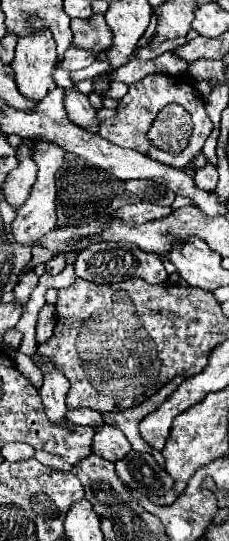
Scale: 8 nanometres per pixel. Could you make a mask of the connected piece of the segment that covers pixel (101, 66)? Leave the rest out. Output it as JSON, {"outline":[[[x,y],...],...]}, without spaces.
{"outline":[[[95,61],[85,69],[70,72],[70,78],[74,82],[94,78],[96,75],[106,71],[109,67],[108,61]]]}

